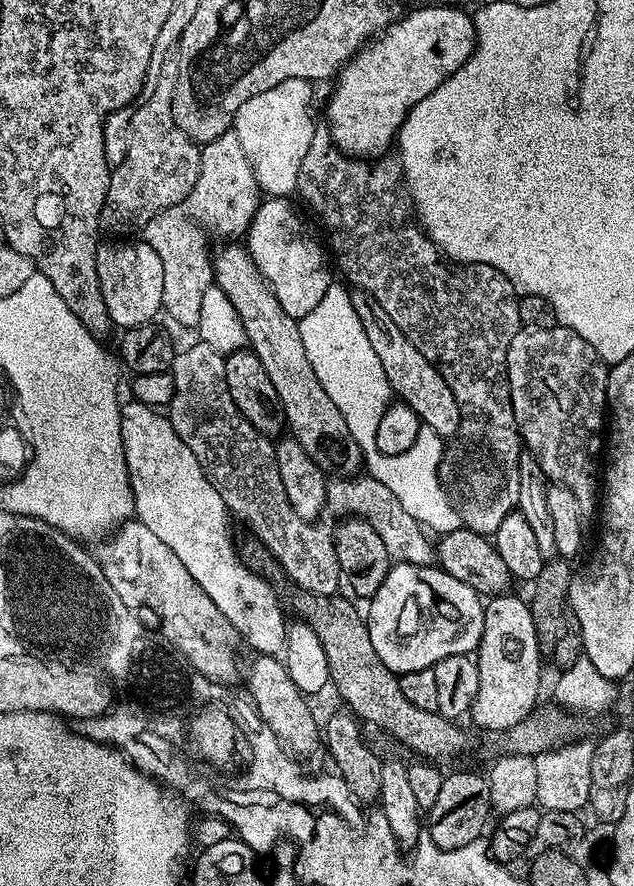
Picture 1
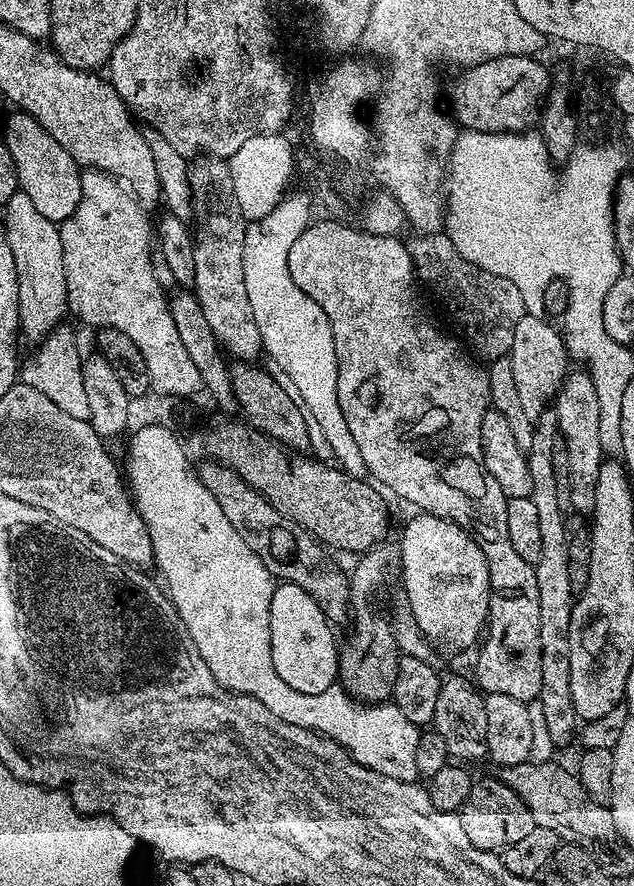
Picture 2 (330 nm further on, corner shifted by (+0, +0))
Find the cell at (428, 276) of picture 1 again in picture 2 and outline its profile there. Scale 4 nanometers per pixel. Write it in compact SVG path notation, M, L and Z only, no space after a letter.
M443 231L425 232L413 237L413 240L407 241L407 246L410 258L414 262L416 279L440 299L440 304L448 311L449 318L460 327L459 335L463 343L484 362L508 356L514 346L514 330L526 314L526 306L522 302L522 294L518 294L518 286L514 286L514 282L506 278L498 278L498 274L490 274L474 266L474 262L466 262L466 258L458 254L454 242L450 242L450 238Z

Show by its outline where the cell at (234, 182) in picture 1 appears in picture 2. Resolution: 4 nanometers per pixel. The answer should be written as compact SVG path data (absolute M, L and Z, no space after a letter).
M95 170L81 171L82 178L82 198L78 202L78 210L74 210L74 214L59 225L59 231L62 244L62 262L65 263L65 280L66 294L68 295L67 311L69 313L76 312L76 316L86 323L92 324L93 329L97 328L113 328L118 330L123 336L129 336L132 339L132 345L142 354L144 365L148 371L148 383L161 396L175 396L177 398L188 398L184 396L192 396L197 391L201 391L202 385L200 375L198 374L198 366L194 366L190 354L186 354L186 346L182 346L182 338L178 338L178 326L174 326L174 318L172 312L168 309L168 296L166 292L160 289L160 280L156 277L156 272L152 269L152 256L148 253L148 244L150 248L150 220L146 215L145 209L139 200L132 195L131 191L121 181L114 176L109 176L107 172L97 172Z

